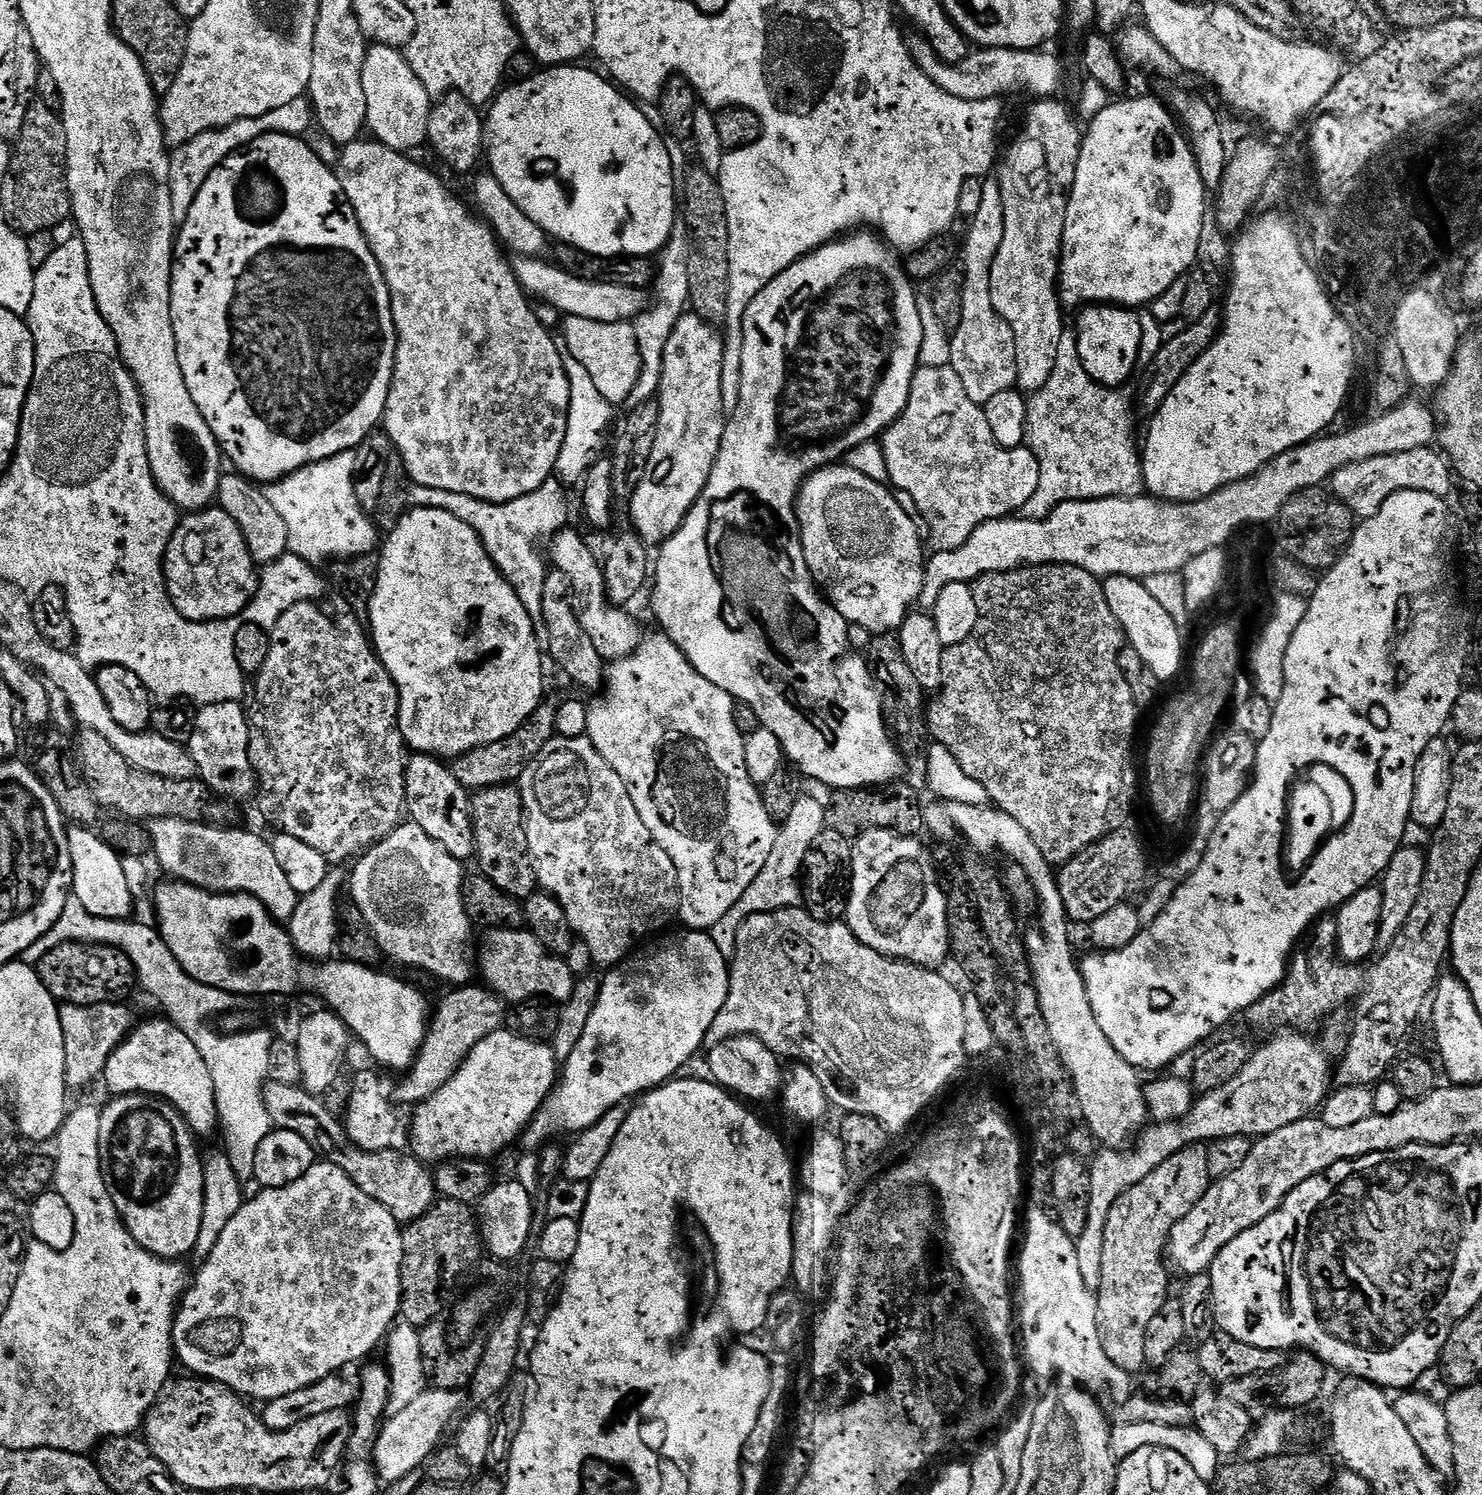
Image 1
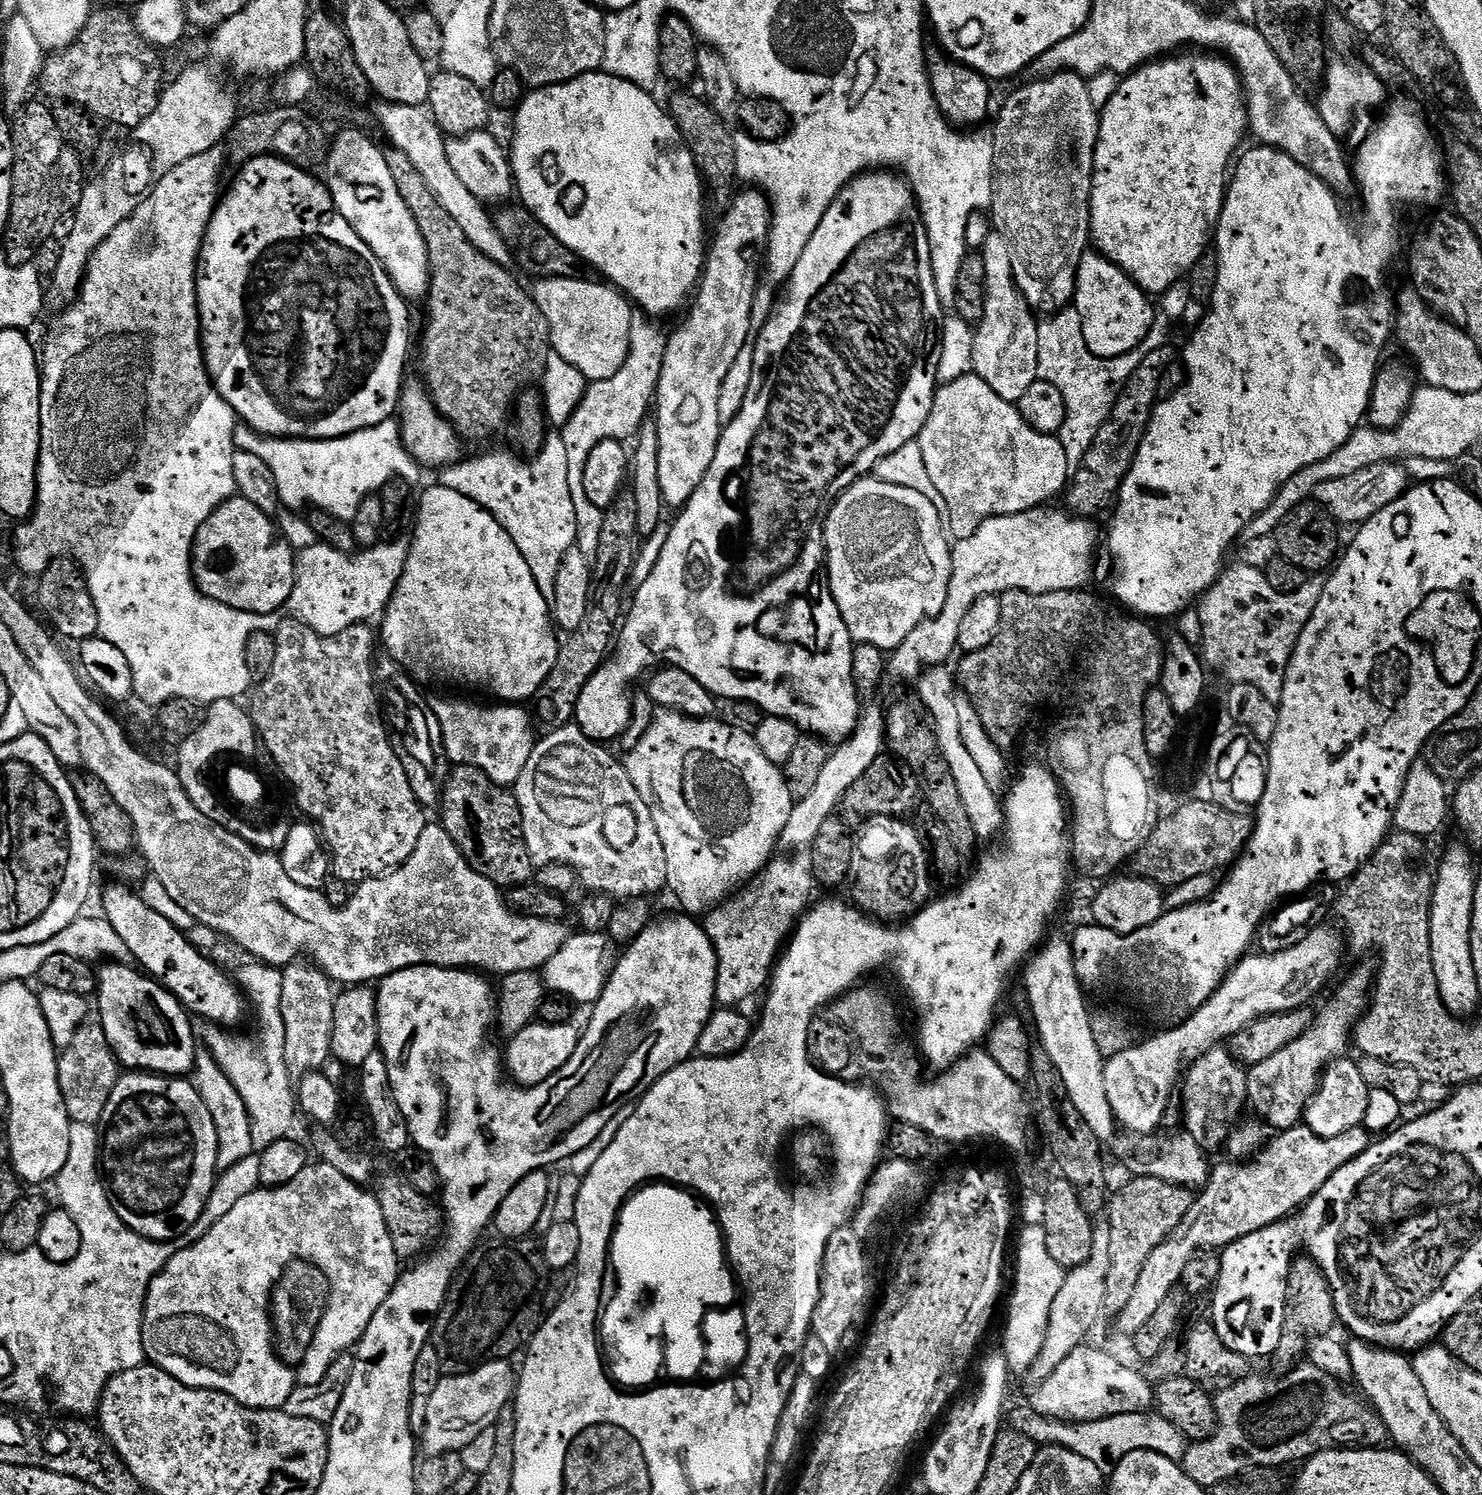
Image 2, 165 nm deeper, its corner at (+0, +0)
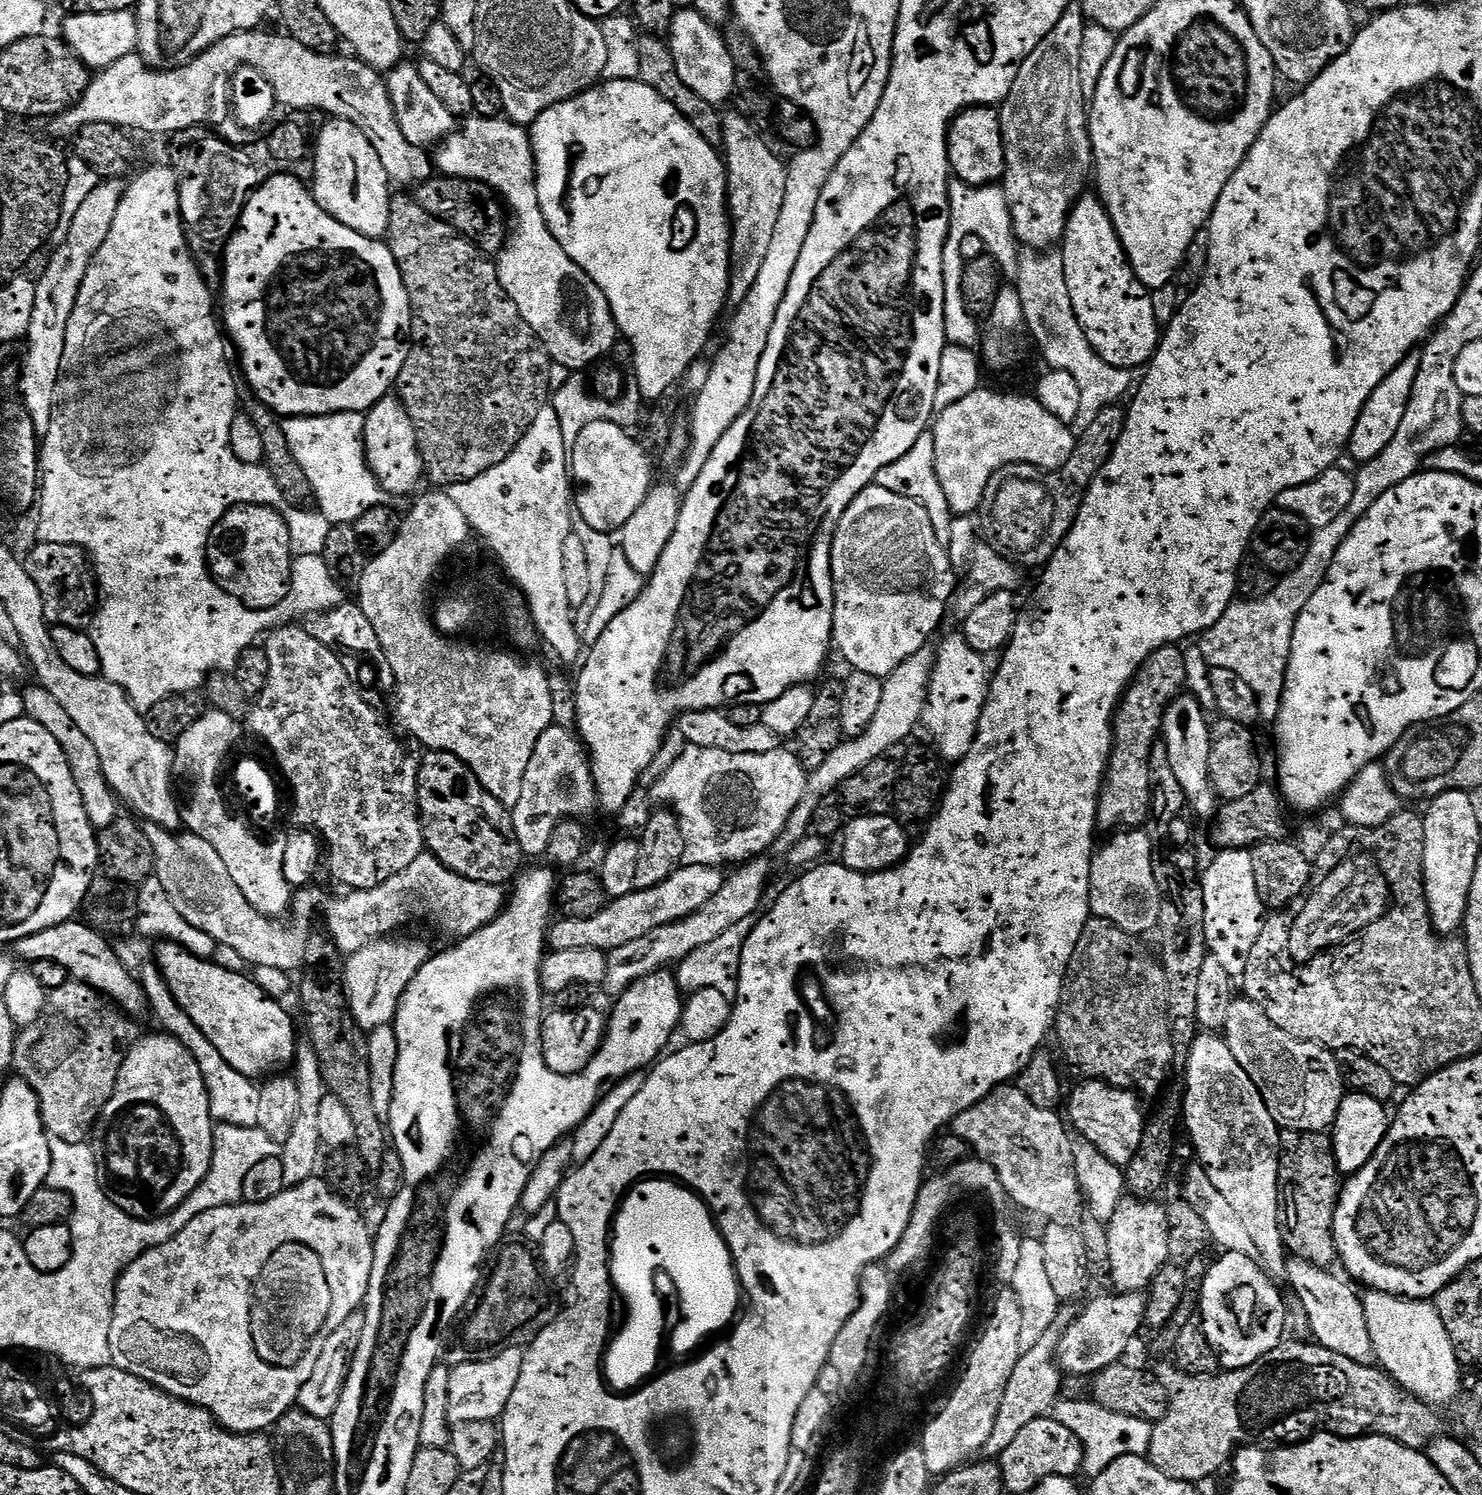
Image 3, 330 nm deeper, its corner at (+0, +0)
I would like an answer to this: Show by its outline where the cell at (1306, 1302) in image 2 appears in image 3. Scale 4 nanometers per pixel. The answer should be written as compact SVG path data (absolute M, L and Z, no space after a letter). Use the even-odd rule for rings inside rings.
M1289 1131L1282 1140L1282 1151L1280 1153L1280 1186L1282 1189L1282 1224L1286 1229L1286 1240L1289 1245L1292 1244L1297 1248L1297 1253L1303 1254L1318 1267L1324 1269L1331 1269L1332 1263L1337 1263L1338 1257L1336 1254L1336 1239L1332 1231L1334 1230L1334 1214L1336 1213L1336 1207L1340 1201L1340 1189L1342 1187L1342 1173L1338 1165L1336 1165L1336 1155L1334 1154L1334 1146L1332 1145L1331 1135L1327 1131L1323 1132L1294 1132Z

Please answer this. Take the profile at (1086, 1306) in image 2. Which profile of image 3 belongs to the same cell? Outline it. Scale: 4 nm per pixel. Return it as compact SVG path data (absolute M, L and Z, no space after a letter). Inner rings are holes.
M1068 1302L1061 1305L1055 1318L1046 1327L1036 1344L1032 1346L1030 1352L1021 1354L996 1415L994 1430L984 1447L983 1453L987 1457L996 1458L1004 1453L1006 1447L1014 1442L1015 1437L1019 1435L1019 1431L1023 1427L1028 1426L1032 1421L1036 1421L1040 1416L1047 1415L1059 1399L1064 1386L1064 1376L1056 1361L1057 1347L1060 1345L1060 1340L1065 1331L1077 1319L1079 1313L1079 1307L1073 1303Z

